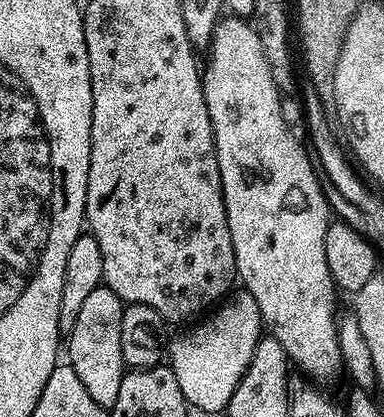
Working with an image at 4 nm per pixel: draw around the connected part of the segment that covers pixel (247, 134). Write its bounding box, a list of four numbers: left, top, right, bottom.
[201,16,343,382]

